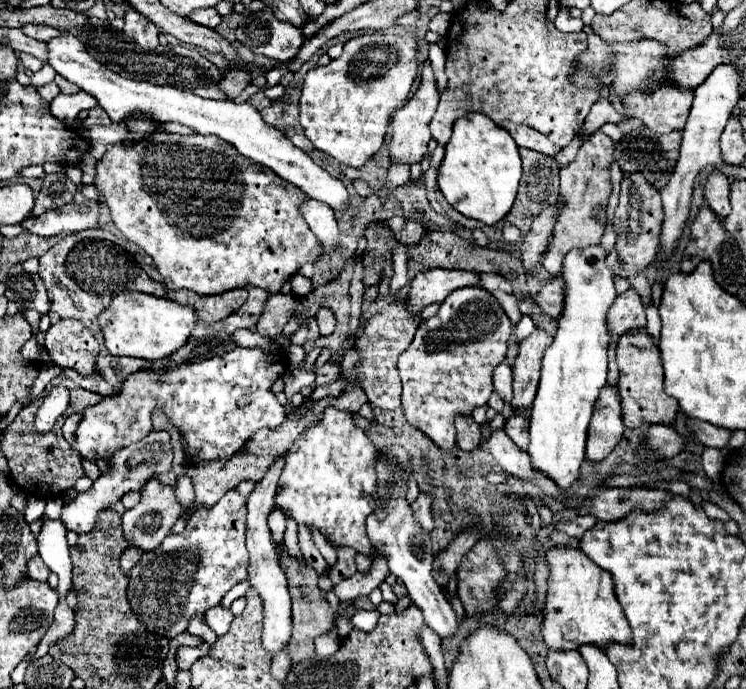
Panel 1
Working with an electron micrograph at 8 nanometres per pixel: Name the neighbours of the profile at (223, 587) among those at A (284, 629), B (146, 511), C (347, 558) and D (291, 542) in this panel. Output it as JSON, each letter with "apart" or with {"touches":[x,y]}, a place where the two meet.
{"A":{"touches":[245,537]},"B":{"touches":[160,544]},"C":"apart","D":"apart"}

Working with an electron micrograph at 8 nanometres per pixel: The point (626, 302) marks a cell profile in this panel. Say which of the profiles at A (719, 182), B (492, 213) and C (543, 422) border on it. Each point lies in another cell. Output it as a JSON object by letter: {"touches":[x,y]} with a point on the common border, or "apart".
{"A":"apart","B":"apart","C":{"touches":[605,321]}}

